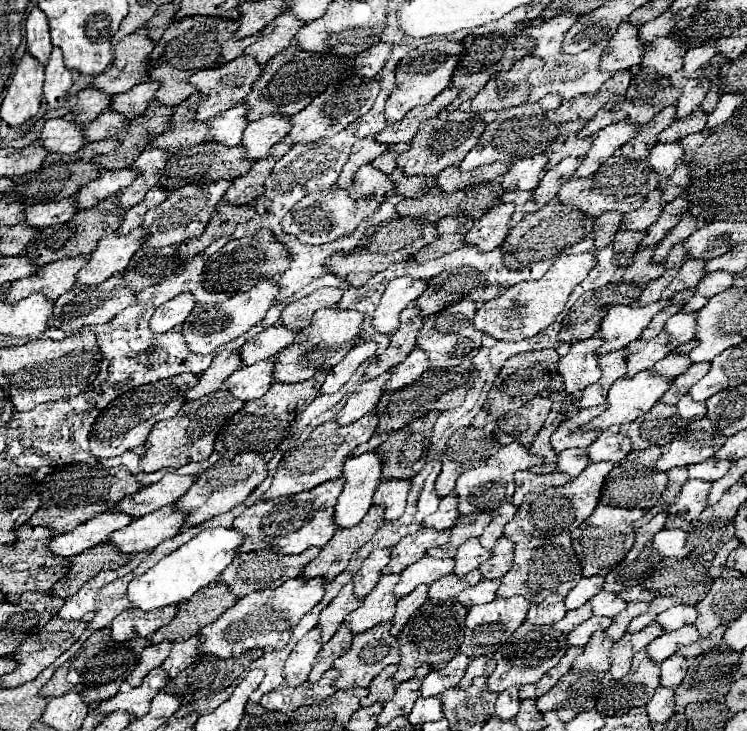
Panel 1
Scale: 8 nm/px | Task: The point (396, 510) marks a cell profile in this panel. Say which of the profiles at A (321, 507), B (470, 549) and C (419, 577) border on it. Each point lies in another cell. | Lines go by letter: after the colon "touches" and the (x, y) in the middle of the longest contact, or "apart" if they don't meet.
A: apart
B: apart
C: apart

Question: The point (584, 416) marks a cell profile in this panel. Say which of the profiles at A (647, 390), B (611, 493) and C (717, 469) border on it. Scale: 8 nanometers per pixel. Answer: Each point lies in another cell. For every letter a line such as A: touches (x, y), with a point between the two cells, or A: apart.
A: touches (590, 420)
B: apart
C: apart

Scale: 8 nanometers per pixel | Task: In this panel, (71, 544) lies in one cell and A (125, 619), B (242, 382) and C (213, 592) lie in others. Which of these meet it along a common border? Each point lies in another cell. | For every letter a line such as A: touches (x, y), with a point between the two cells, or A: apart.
A: apart
B: apart
C: apart

